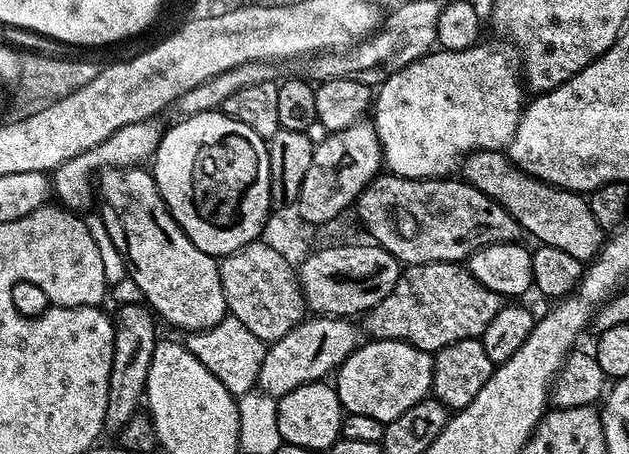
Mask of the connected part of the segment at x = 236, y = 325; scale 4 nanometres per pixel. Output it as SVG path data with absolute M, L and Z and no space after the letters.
M230 314L209 329L186 331L183 336L183 345L212 374L222 380L223 386L236 398L257 386L259 372L262 370L263 360L268 350L265 342L259 340L253 332L248 331L238 317Z

